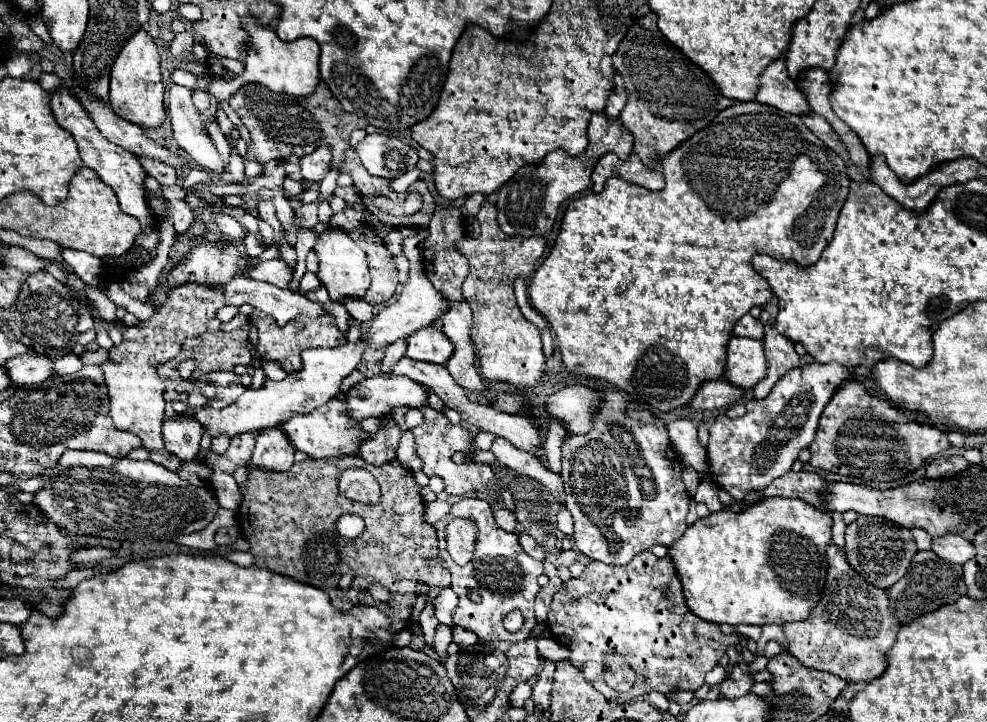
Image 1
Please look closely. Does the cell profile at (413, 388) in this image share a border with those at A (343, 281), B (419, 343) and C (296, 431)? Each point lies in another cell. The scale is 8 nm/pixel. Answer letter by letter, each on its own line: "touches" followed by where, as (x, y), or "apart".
A: apart
B: apart
C: touches (347, 411)

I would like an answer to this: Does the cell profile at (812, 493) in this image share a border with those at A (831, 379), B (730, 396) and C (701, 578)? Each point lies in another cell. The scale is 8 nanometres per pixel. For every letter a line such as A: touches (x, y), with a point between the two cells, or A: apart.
A: touches (775, 479)
B: apart
C: touches (795, 498)

